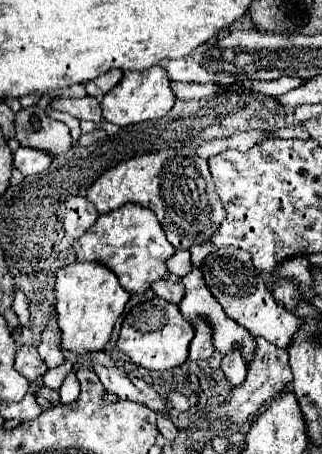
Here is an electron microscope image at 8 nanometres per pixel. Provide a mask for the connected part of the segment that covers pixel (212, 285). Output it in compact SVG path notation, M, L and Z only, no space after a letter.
M219 248L203 260L201 270L203 270L203 280L209 288L209 292L217 298L217 302L223 306L225 314L231 320L235 320L245 330L249 330L249 334L253 338L265 338L267 342L271 342L283 350L287 350L291 346L293 336L303 326L303 320L277 304L273 294L265 288L263 274L259 274L259 270L255 270L255 266L251 264L251 256L245 250Z

